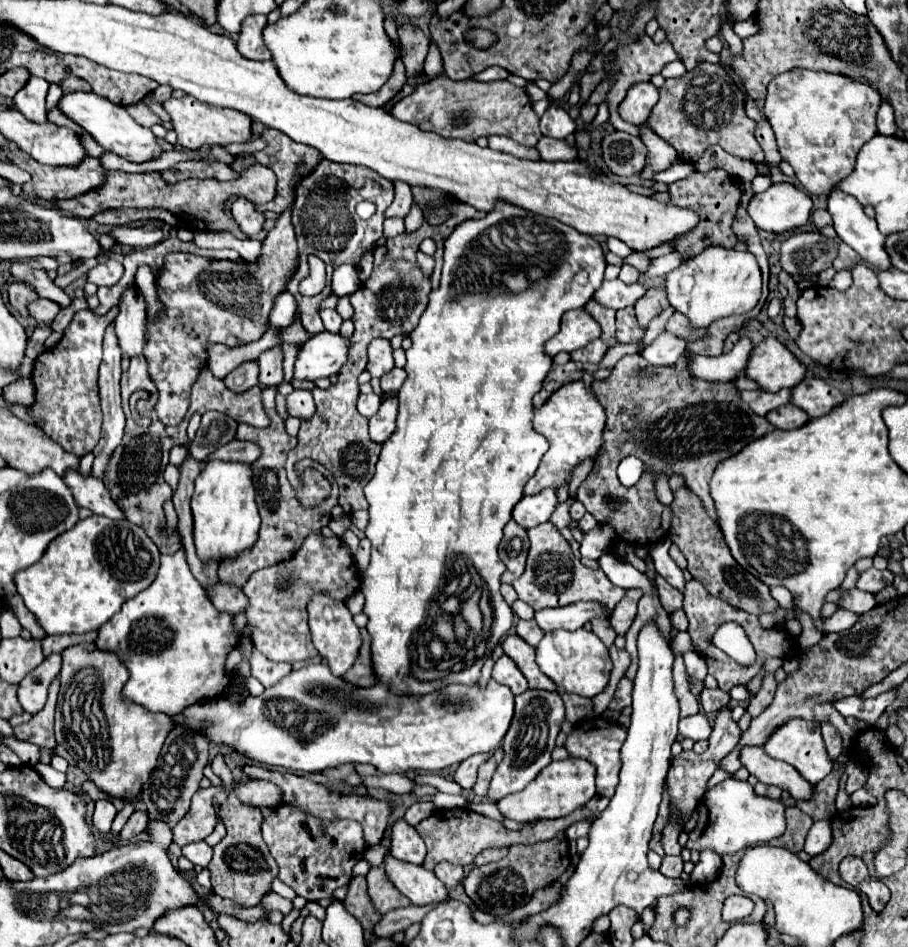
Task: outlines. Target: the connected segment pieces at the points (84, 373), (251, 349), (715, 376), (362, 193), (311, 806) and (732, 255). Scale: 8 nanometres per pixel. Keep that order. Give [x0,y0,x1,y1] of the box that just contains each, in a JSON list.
[[27,308,115,456],[209,326,281,380],[691,336,753,380],[287,160,393,334],[243,766,393,846],[665,246,761,328]]

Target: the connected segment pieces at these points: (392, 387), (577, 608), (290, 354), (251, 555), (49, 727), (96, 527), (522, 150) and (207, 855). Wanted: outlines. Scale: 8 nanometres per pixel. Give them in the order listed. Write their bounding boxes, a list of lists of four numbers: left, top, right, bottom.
[[381,368,405,394],[535,602,603,632],[281,342,299,380],[219,386,337,588],[13,678,59,748],[15,516,159,634],[489,136,539,160],[183,842,213,868]]

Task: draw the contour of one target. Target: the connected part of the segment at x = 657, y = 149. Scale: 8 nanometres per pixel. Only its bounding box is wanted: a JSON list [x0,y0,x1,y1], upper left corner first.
[639,124,677,182]

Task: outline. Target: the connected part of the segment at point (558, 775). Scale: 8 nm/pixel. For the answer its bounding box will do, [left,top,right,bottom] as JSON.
[497,758,597,824]

